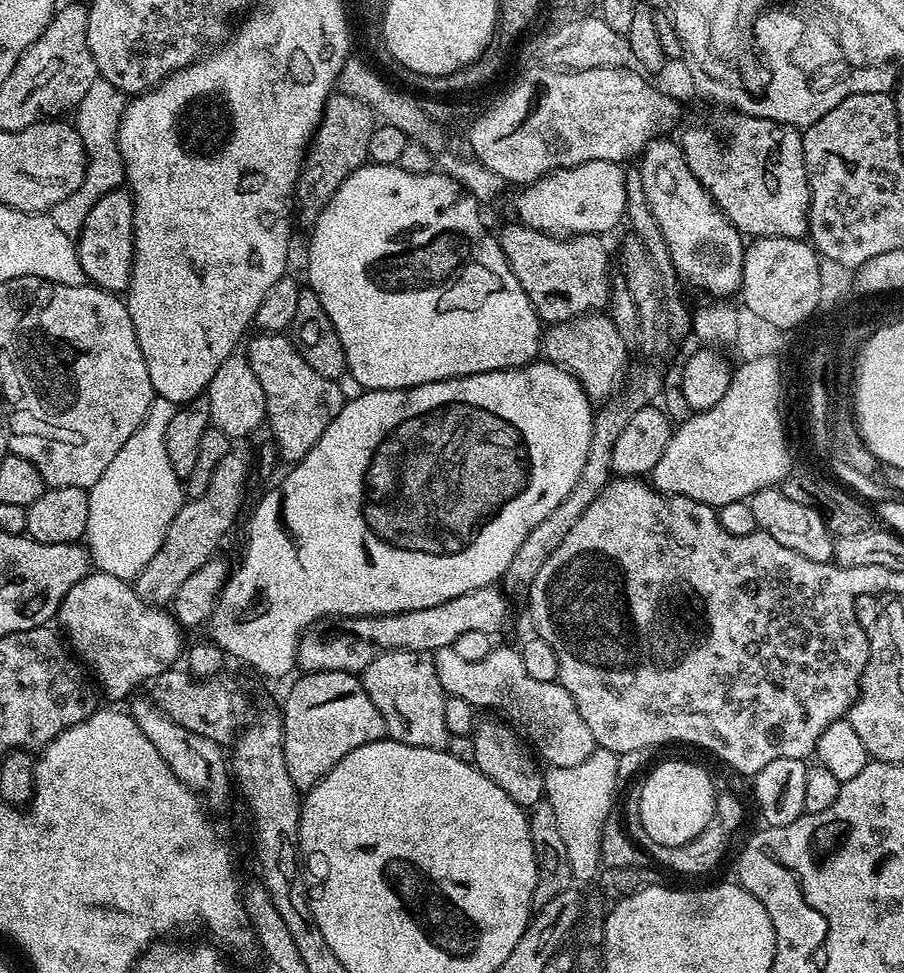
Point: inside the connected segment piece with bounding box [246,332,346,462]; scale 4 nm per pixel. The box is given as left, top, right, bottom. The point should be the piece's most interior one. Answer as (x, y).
(300, 403)

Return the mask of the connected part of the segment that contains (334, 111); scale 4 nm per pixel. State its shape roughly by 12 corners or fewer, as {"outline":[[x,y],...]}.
{"outline":[[328,97],[304,153],[294,200],[315,221],[369,163],[374,114]]}

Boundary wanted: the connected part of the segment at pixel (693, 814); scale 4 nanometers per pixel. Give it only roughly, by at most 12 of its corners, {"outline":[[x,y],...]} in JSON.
{"outline":[[668,760],[638,791],[662,846],[706,830],[718,788],[702,765]]}

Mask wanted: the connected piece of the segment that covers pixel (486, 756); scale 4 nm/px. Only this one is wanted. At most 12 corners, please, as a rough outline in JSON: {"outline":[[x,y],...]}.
{"outline":[[481,719],[474,766],[515,804],[544,798],[543,769],[509,725]]}

